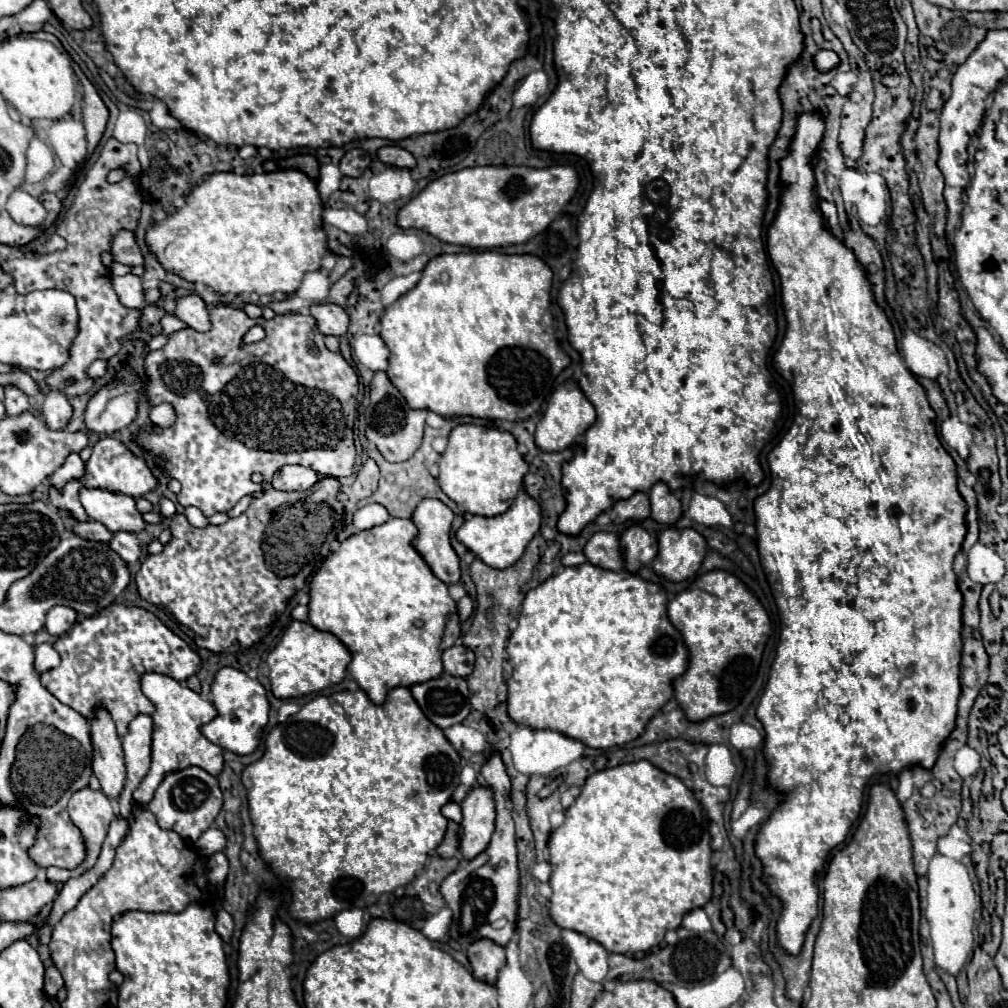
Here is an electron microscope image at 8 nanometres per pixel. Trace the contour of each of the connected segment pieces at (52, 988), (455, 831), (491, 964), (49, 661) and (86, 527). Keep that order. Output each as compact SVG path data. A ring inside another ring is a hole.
M49 966L45 972L45 992L49 996L49 1000L53 1002L53 996L63 988L63 976L59 974L57 966Z
M449 822L447 834L445 834L443 842L439 844L437 854L441 858L455 858L455 856L459 856L459 824Z
M481 938L479 942L467 946L467 958L471 962L473 976L477 980L495 984L497 972L505 964L505 950L499 944L491 942L489 938Z
M53 644L35 646L35 670L39 674L55 668L57 664L59 664L59 652L53 648Z
M79 522L79 524L75 524L73 532L87 540L99 540L99 542L111 540L111 532L101 522Z

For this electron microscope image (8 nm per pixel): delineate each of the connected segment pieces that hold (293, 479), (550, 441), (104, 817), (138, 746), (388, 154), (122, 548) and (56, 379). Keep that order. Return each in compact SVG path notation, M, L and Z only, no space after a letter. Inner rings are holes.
M283 466L275 478L273 488L275 490L309 490L319 480L317 472L305 466Z
M567 380L563 382L551 396L547 412L543 414L543 420L537 424L537 432L535 432L535 444L545 450L545 452L557 452L557 450L565 450L571 446L571 442L583 434L591 424L595 422L595 408L591 406L591 402L587 400L587 396L583 394L583 390L579 388L577 380Z
M83 788L79 792L75 792L69 800L69 816L73 820L73 824L81 830L81 838L83 838L83 844L85 844L85 860L83 864L79 864L75 870L63 870L63 868L57 868L57 866L49 866L47 868L47 878L51 882L59 882L59 884L65 884L69 878L73 876L81 876L83 872L87 872L89 868L93 868L93 864L97 862L97 856L99 856L99 850L101 850L101 844L107 836L107 828L111 824L111 820L115 818L113 814L113 806L111 806L111 800L103 794L103 792L95 792L91 788Z
M139 714L131 720L129 730L123 736L127 782L125 782L125 792L119 796L121 816L129 814L131 794L141 784L141 780L147 776L147 770L151 768L151 734L153 734L151 716Z
M385 146L385 148L381 148L381 150L377 152L377 156L379 156L379 160L381 160L383 164L397 166L397 168L409 168L409 170L411 170L411 168L417 166L415 156L413 156L409 150L399 148L399 146Z
M117 532L117 534L113 534L113 540L109 542L109 546L111 546L127 564L137 562L139 556L141 556L139 540L137 540L137 536L131 534L131 532Z
M109 138L97 162L87 172L85 184L79 186L79 192L75 196L71 210L65 214L63 222L57 226L59 236L67 240L67 248L63 252L45 254L43 258L19 258L19 260L7 260L3 264L3 270L15 276L15 288L19 294L29 294L33 290L45 290L45 288L59 288L59 290L71 292L77 300L79 334L73 340L71 358L65 366L53 370L53 374L47 378L49 386L61 390L69 398L87 392L93 386L93 380L85 372L89 364L93 360L111 358L113 354L117 354L121 346L119 340L131 334L139 326L141 312L121 306L111 284L111 274L101 262L101 252L111 250L111 242L117 236L117 232L125 228L127 230L137 228L141 206L143 206L143 200L137 194L135 184L109 184L107 182L107 172L119 166L139 170L137 146L121 144L115 138ZM67 378L73 378L75 382L67 386L65 384Z

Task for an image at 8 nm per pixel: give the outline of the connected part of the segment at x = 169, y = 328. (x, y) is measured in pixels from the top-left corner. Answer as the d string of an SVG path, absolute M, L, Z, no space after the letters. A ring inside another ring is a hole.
M163 316L163 318L161 318L161 326L163 326L163 334L169 336L169 334L173 334L173 332L177 332L177 330L183 330L187 324L185 324L183 320L175 318L175 316Z

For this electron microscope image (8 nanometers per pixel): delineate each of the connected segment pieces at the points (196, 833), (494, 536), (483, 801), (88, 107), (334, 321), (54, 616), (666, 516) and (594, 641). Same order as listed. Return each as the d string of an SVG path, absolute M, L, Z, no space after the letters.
M191 766L179 772L167 774L147 808L157 816L157 822L159 826L163 826L163 830L175 830L185 840L195 842L211 826L211 822L221 810L221 804L223 804L223 798L221 798L217 778L213 778L211 774L207 774L197 766Z
M523 490L523 492L517 494L515 502L511 504L511 508L505 514L499 514L499 516L493 516L493 518L469 516L465 520L465 524L457 530L455 536L471 552L475 552L477 558L481 558L485 564L503 570L503 568L509 568L511 564L515 564L521 558L521 554L525 552L531 538L539 532L539 528L541 528L541 506L535 498L531 498Z
M475 784L461 802L461 812L461 854L465 860L471 860L487 848L495 832L495 800L491 798L491 790Z
M73 64L73 70L75 70L79 82L83 84L83 100L85 100L83 120L85 120L85 130L87 130L87 138L89 138L89 154L93 154L93 150L97 148L97 142L101 140L101 136L105 132L109 110L103 104L103 100L99 98L95 86L81 72L81 68L77 64Z
M315 304L309 308L311 316L317 320L317 328L325 336L343 336L349 328L347 312L337 304Z
M53 606L49 612L47 612L47 622L45 622L45 628L51 636L63 636L77 620L77 614L75 610L67 608L67 606Z
M657 482L651 488L649 500L651 500L651 518L657 522L675 524L683 514L681 500L669 490L665 482Z
M589 562L581 564L579 568L563 568L561 572L557 572L555 576L551 576L549 580L545 580L543 584L539 584L537 588L529 590L525 600L523 600L523 608L521 608L521 616L517 620L517 628L511 632L509 644L507 644L507 654L509 654L509 662L513 666L513 674L507 680L507 710L509 716L517 722L517 724L527 724L531 728L551 728L551 730L559 730L561 734L567 734L569 738L581 740L583 744L591 746L591 748L611 748L611 746L621 746L627 744L635 738L639 738L645 732L647 722L663 708L663 704L667 704L673 696L673 680L679 678L681 674L685 674L687 670L687 662L689 662L689 650L683 642L683 636L679 634L679 630L675 630L675 626L671 626L669 618L667 618L667 592L661 584L655 582L647 582L641 576L623 570L623 572L611 572L611 570L603 570L597 568Z

